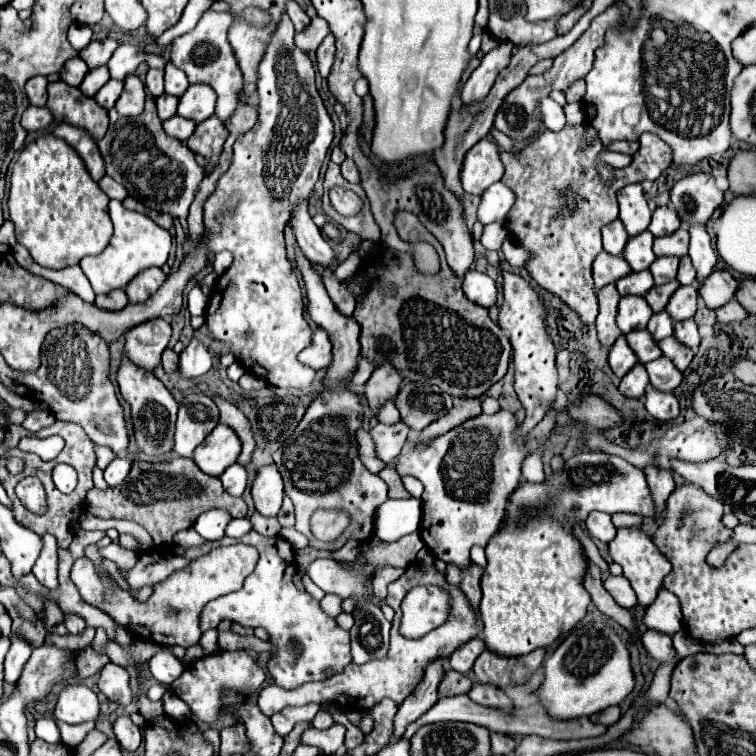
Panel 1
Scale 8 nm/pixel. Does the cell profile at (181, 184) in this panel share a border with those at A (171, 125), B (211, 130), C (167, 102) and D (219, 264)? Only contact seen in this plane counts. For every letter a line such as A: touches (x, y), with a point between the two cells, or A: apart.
A: touches (170, 135)
B: touches (189, 148)
C: touches (156, 110)
D: apart

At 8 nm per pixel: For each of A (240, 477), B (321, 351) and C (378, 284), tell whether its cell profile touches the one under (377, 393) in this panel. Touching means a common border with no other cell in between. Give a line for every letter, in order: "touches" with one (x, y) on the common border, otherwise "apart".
A: apart
B: apart
C: touches (393, 367)

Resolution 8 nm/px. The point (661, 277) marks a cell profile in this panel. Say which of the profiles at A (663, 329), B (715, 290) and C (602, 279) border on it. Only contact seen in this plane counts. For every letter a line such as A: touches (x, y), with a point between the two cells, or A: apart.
A: apart
B: apart
C: apart

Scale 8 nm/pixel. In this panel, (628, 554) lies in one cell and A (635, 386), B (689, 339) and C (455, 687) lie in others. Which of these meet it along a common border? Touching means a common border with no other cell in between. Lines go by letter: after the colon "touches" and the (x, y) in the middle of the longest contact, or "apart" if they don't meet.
A: apart
B: apart
C: apart

